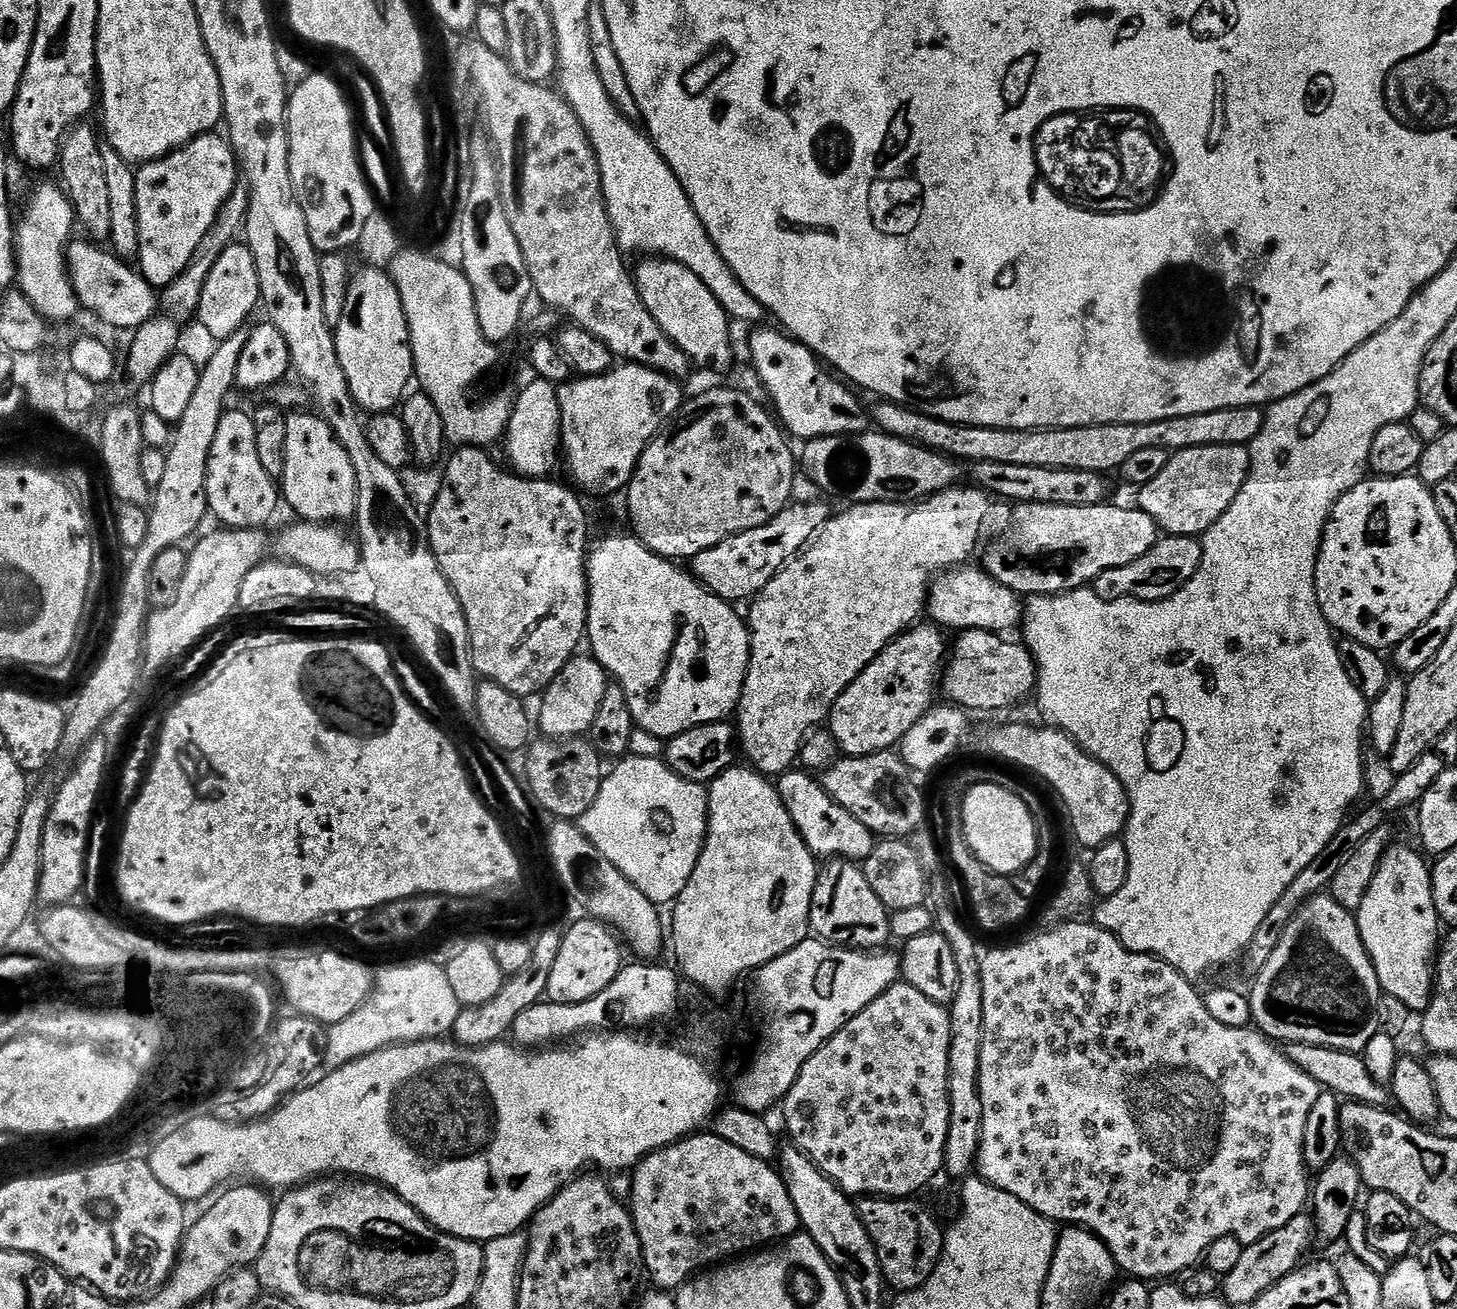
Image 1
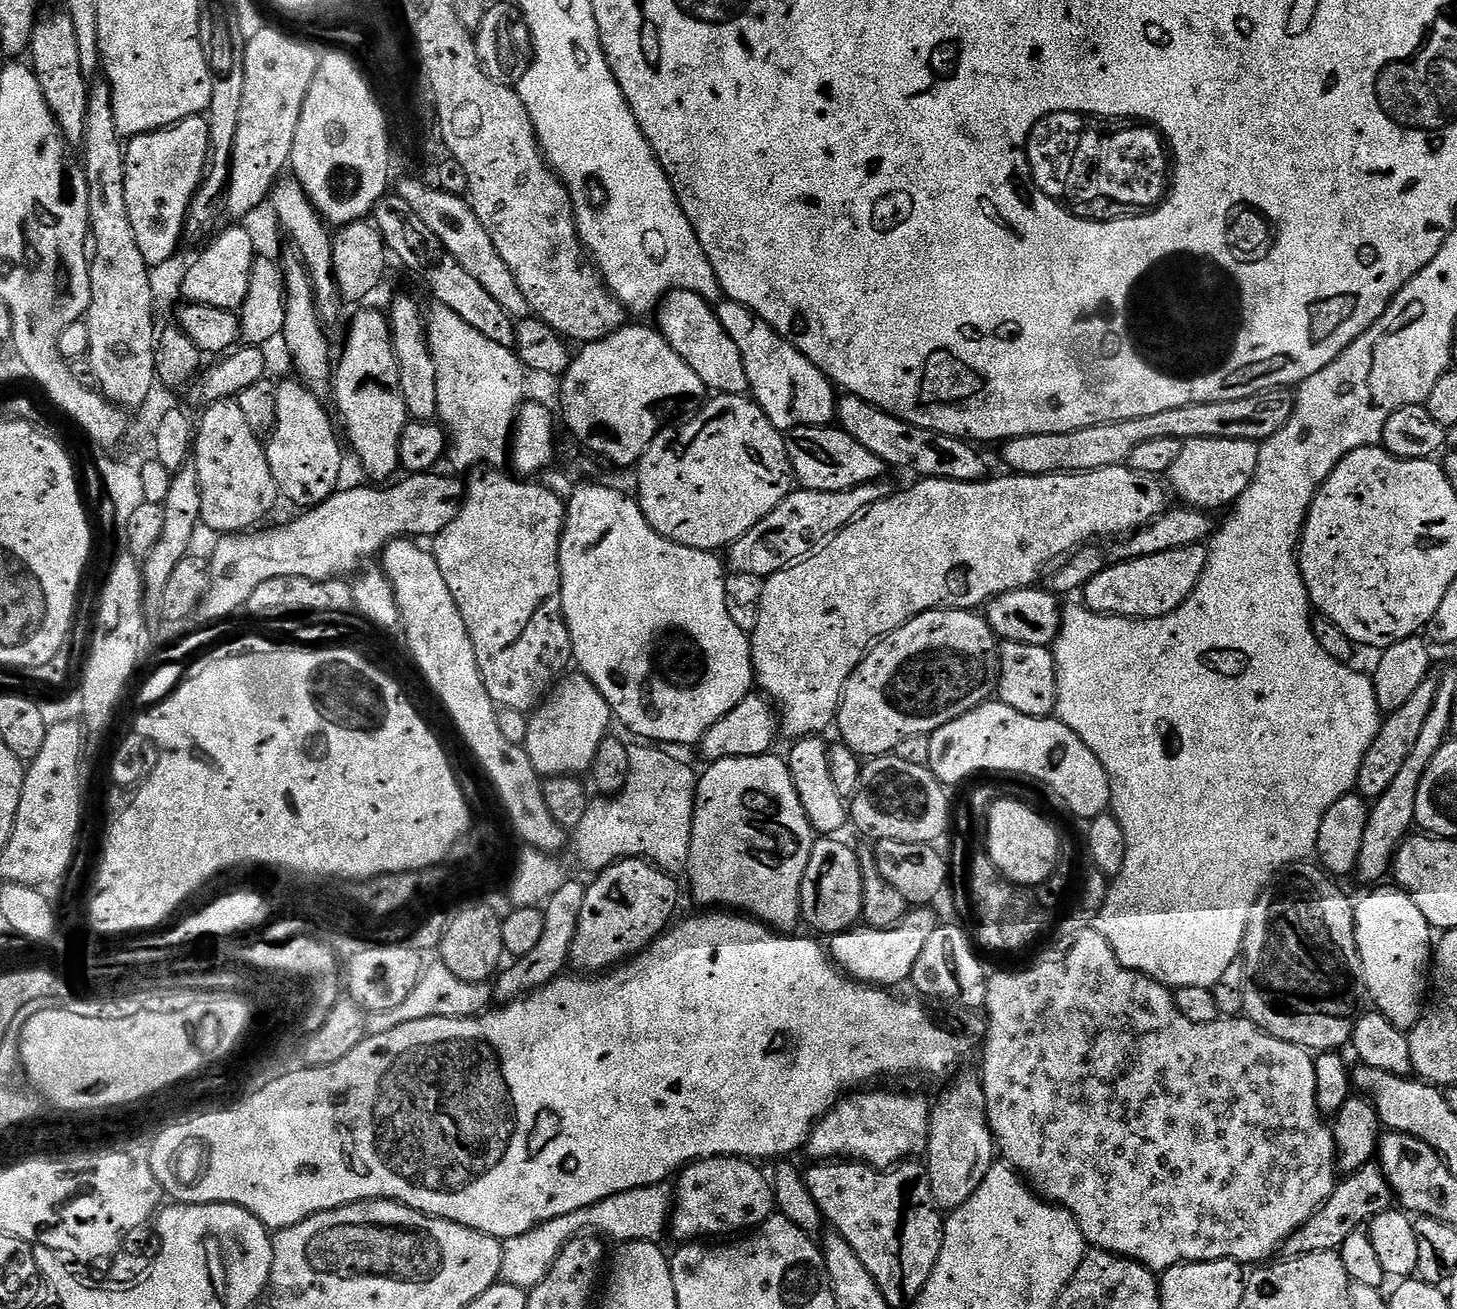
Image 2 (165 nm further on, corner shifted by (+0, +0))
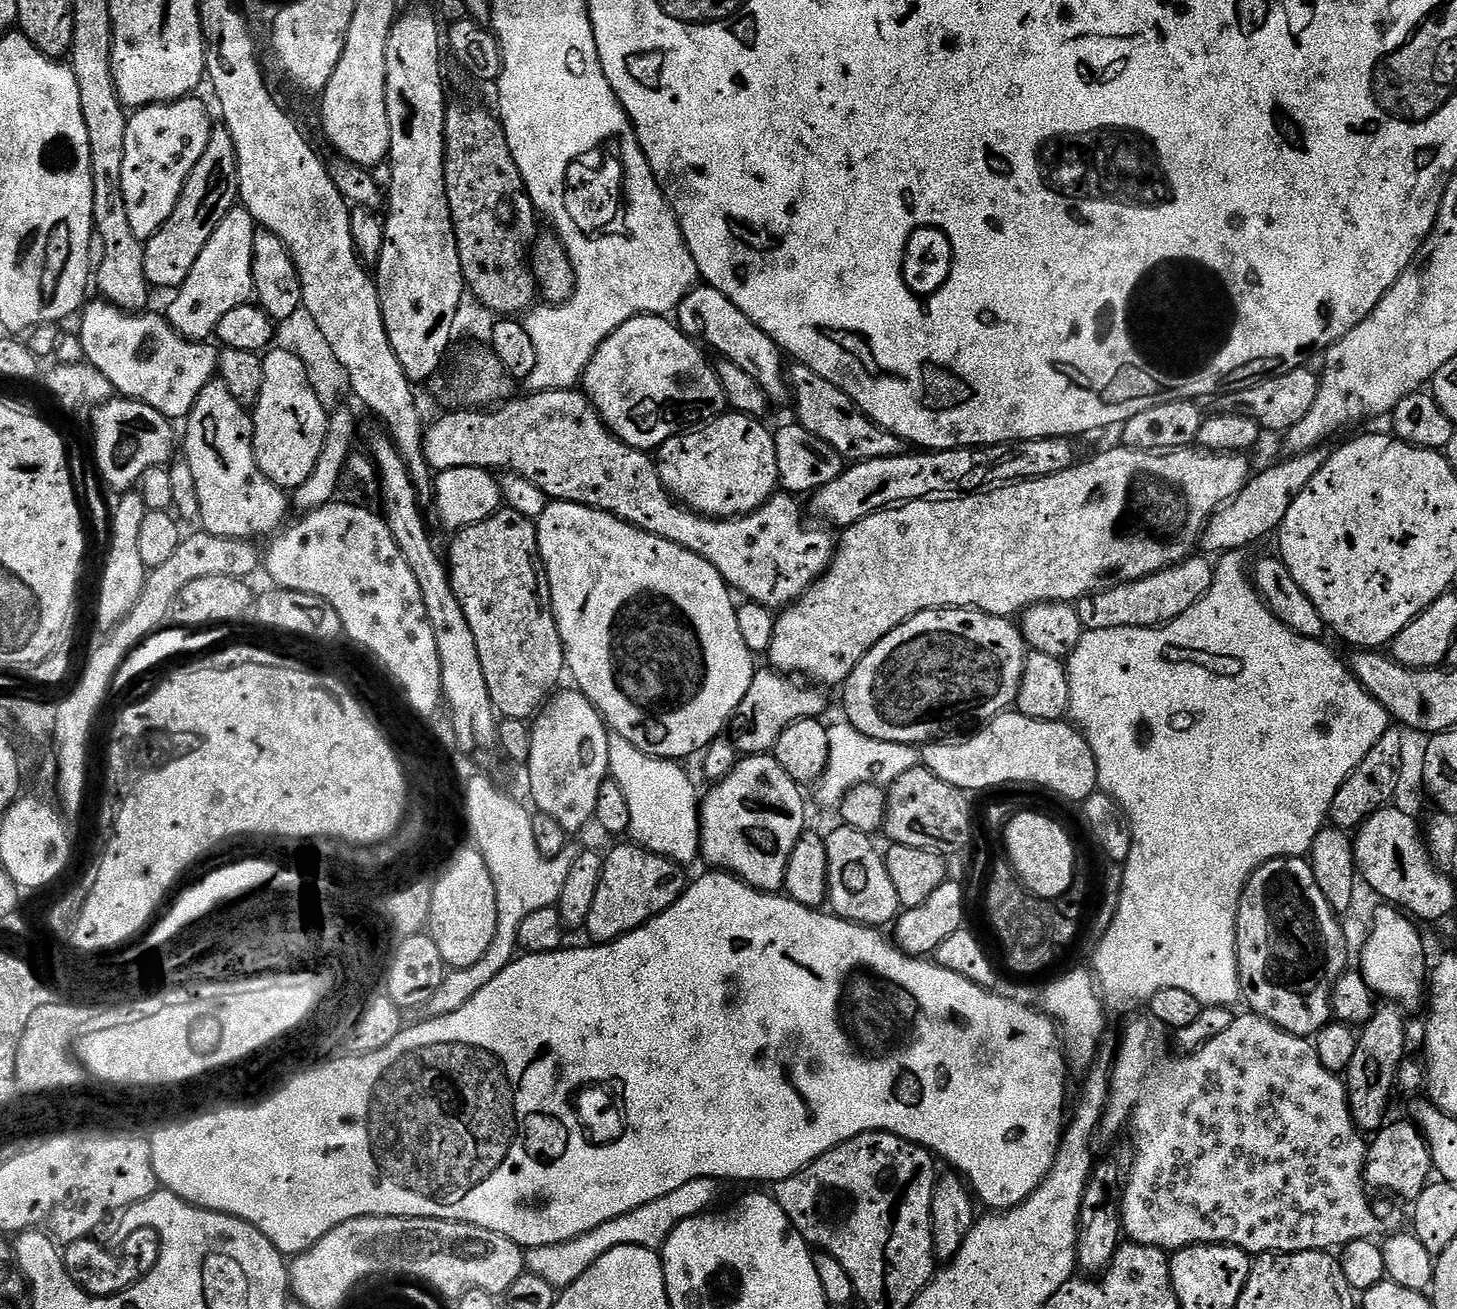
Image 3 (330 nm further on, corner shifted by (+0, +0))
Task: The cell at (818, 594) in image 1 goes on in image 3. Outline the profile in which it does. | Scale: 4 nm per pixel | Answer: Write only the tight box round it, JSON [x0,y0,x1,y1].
[766,446,1250,685]

